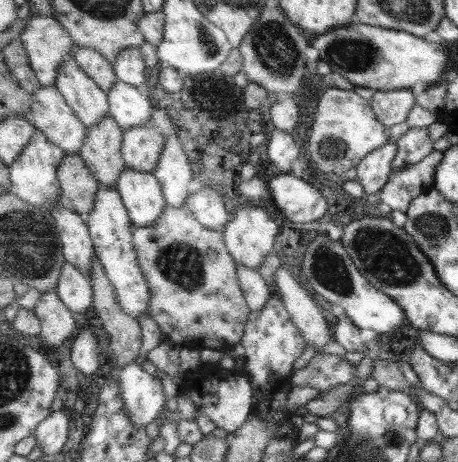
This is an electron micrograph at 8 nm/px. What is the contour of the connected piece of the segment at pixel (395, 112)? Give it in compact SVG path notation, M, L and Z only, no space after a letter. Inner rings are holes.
M413 90L375 91L368 106L372 114L384 128L405 121L411 107L414 106Z

